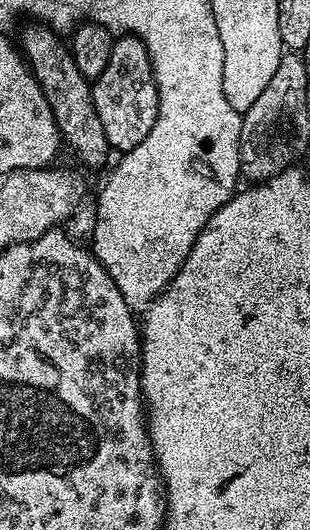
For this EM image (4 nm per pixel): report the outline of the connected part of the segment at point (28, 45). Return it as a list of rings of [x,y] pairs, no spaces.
[[[35,20],[25,21],[20,30],[18,46],[26,59],[28,69],[38,80],[42,92],[46,96],[46,104],[50,104],[50,112],[54,112],[54,124],[60,129],[60,136],[65,147],[76,153],[76,158],[84,166],[100,166],[110,155],[110,147],[106,140],[106,131],[102,129],[102,119],[94,109],[92,82],[78,72],[78,64],[74,64],[74,56],[69,43],[64,42],[59,33],[52,27]]]

